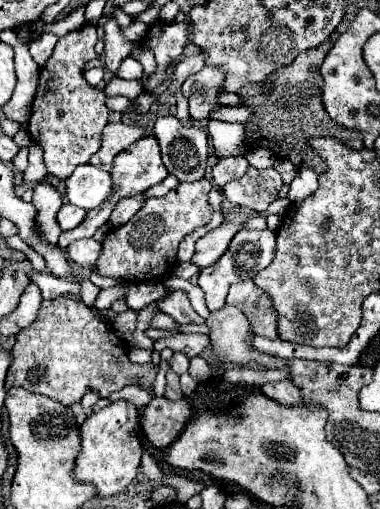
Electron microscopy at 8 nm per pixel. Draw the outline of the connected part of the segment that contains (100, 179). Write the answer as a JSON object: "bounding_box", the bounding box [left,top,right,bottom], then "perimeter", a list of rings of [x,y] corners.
{"bounding_box":[67,164,113,210],"perimeter":[[[91,164],[75,168],[67,178],[67,200],[83,210],[99,208],[113,192],[113,178],[109,172],[99,170]]]}

